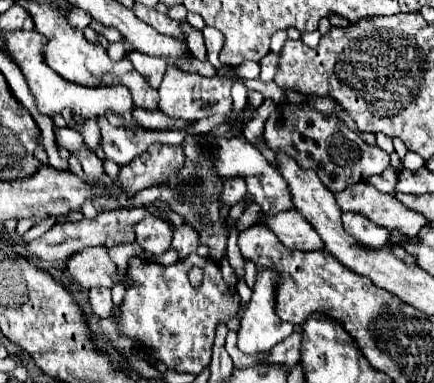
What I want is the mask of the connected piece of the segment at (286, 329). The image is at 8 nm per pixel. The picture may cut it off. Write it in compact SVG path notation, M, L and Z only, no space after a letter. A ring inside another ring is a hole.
M270 269L260 271L254 293L252 293L252 301L246 307L242 321L240 321L240 329L238 329L238 349L246 355L270 351L274 345L278 345L280 341L290 337L294 331L292 323L280 321L280 317L276 317L276 313L274 313L274 287L276 287L276 271L270 271Z

